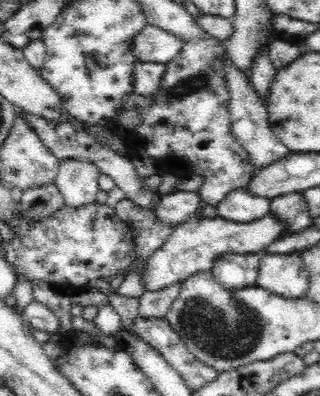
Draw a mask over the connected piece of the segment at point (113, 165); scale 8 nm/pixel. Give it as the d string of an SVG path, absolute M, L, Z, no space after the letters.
M17 109L17 118L22 119L33 129L33 132L39 137L43 146L60 161L67 159L77 159L79 161L87 161L98 167L98 171L105 176L111 177L121 191L125 192L125 197L135 201L142 209L151 207L151 203L158 199L161 195L158 192L148 191L141 188L143 178L139 178L135 172L135 167L130 159L120 157L109 149L105 144L95 140L93 136L82 129L76 129L73 125L65 121L49 122L49 120L27 113Z

